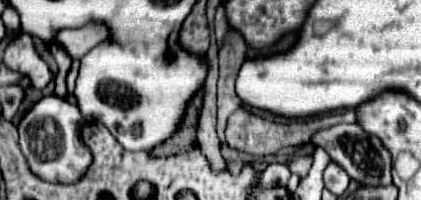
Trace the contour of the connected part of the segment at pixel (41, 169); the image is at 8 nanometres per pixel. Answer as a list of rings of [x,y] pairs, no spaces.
[[[55,94],[43,96],[19,122],[21,150],[29,162],[29,168],[47,182],[65,182],[71,184],[83,176],[91,164],[91,152],[81,142],[81,112],[75,104],[59,98]]]

